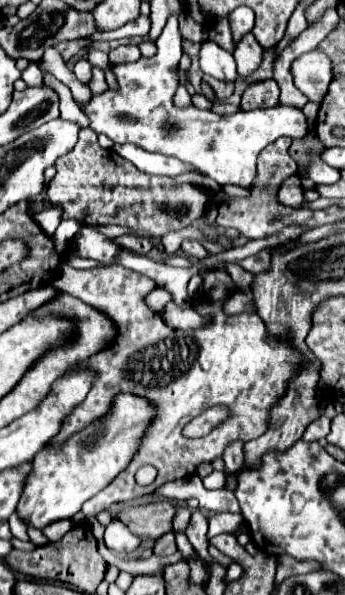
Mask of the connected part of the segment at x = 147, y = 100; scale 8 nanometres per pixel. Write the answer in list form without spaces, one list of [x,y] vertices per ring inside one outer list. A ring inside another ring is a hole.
[[[170,16],[162,36],[158,38],[156,54],[152,58],[140,58],[132,64],[112,66],[118,90],[108,88],[102,94],[92,94],[92,98],[80,106],[90,120],[90,128],[96,134],[106,134],[116,144],[136,144],[148,152],[158,152],[188,162],[218,184],[236,184],[246,188],[254,180],[256,158],[264,146],[280,136],[306,136],[306,116],[294,106],[260,108],[230,116],[218,116],[196,106],[178,108],[172,100],[178,84],[178,76],[172,72],[172,68],[178,64],[180,54],[182,36],[178,28],[178,16]],[[164,122],[172,122],[178,130],[172,132],[172,136],[164,134]]]

